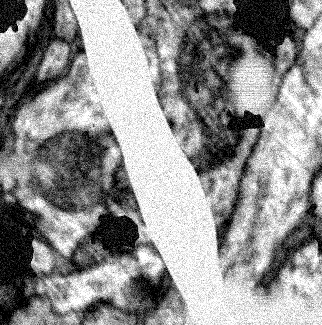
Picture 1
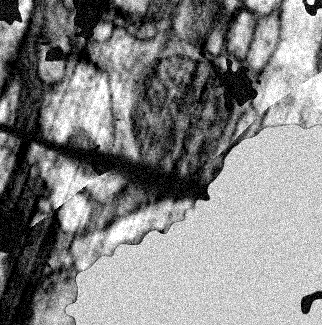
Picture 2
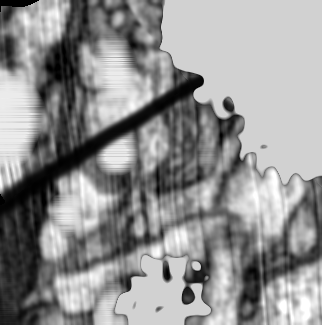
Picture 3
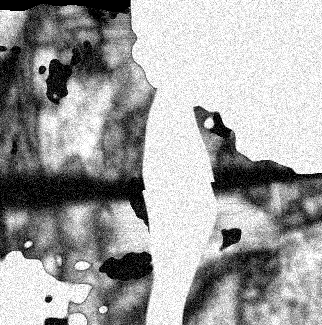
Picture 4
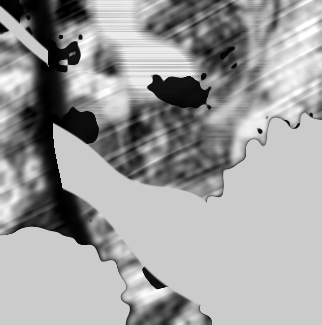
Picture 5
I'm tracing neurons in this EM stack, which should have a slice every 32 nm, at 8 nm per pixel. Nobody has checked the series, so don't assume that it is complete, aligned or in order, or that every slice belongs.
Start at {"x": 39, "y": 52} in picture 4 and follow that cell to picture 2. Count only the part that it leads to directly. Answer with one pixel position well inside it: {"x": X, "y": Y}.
{"x": 52, "y": 66}

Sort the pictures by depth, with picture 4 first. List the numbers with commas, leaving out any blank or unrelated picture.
4, 5, 3, 2, 1

